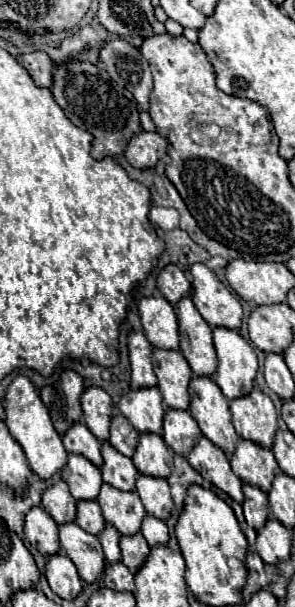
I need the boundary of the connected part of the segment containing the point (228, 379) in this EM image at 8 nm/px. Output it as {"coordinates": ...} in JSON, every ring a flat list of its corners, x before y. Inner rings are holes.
{"coordinates":[[227,327,213,329,213,345,217,349,217,371,215,383,223,395,237,399,253,389,257,375,257,355,253,347,241,337,239,331]]}

